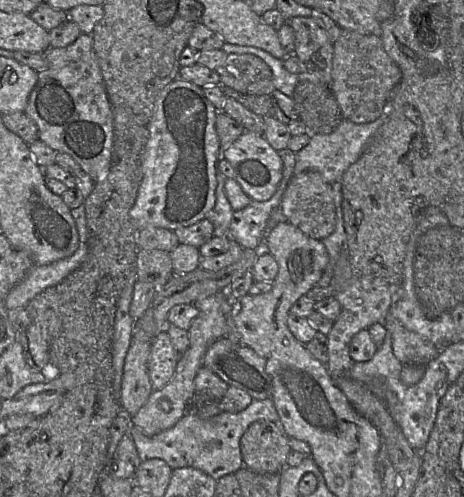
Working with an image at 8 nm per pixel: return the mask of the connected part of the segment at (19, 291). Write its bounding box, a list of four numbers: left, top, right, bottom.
[5,206,89,310]

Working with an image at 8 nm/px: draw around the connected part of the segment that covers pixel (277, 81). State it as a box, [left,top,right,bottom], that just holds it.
[222,43,298,96]

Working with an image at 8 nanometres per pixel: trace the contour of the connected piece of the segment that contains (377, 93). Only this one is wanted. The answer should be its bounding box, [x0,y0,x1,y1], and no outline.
[328,29,402,124]

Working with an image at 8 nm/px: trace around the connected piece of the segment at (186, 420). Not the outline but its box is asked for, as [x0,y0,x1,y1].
[108,399,280,480]

